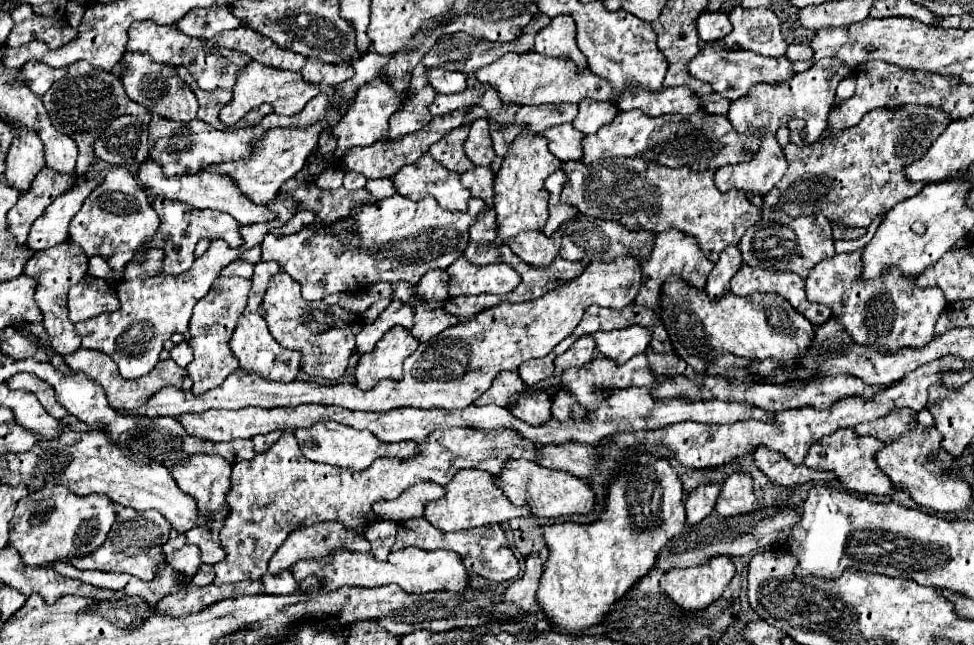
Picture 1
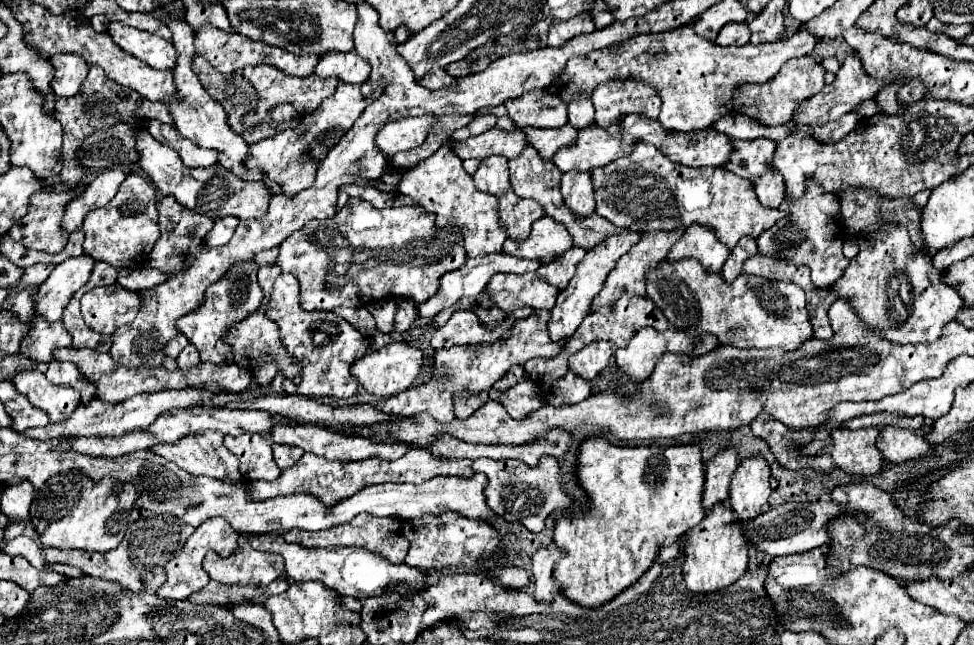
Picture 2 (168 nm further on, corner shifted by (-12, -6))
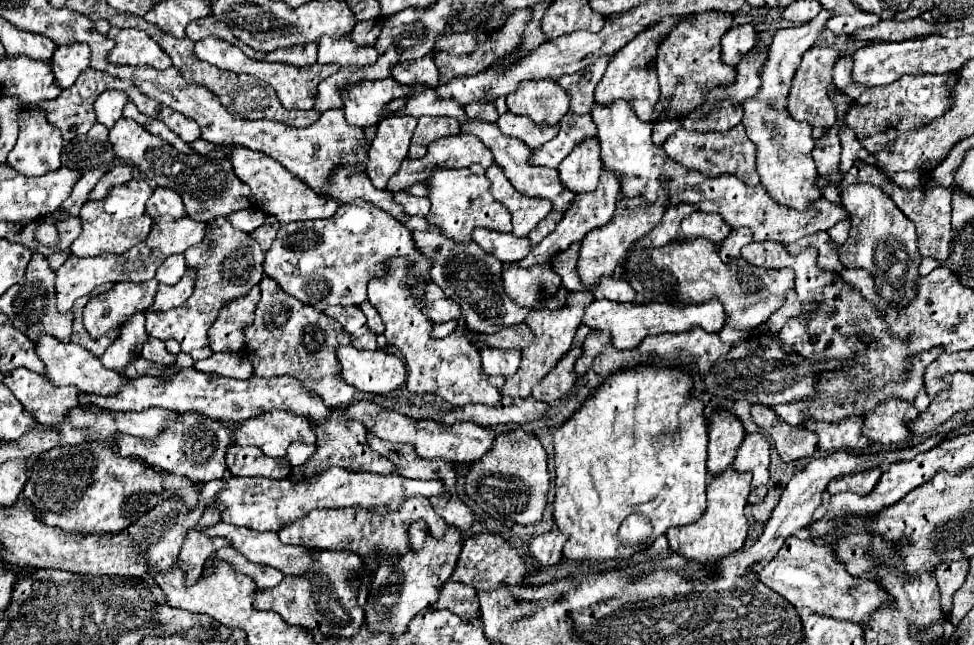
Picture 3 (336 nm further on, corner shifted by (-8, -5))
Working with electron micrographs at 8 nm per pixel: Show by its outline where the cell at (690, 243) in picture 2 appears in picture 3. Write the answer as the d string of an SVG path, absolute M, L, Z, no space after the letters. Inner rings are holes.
M693 212L681 222L677 240L697 240L707 238L717 248L721 246L721 240L729 236L731 228L725 224L725 220L719 214L705 214L705 212Z

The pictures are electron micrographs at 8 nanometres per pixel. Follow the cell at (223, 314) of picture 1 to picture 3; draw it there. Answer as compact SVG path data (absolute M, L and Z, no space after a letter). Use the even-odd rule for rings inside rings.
M225 216L211 220L207 224L203 242L185 250L187 266L199 266L191 298L175 310L147 314L145 328L153 338L177 340L181 344L181 350L191 354L193 360L209 358L213 354L209 350L209 338L207 338L209 326L215 322L225 302L231 302L233 298L247 294L253 288L253 284L257 284L263 278L263 258L265 254L261 252L259 244L251 238L251 234L243 234L241 230L233 228Z

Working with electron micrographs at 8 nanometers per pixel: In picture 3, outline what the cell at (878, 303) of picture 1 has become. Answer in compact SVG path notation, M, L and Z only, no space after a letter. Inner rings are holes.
M857 184L841 190L841 202L851 214L849 238L841 246L839 260L845 268L861 268L873 274L877 292L891 308L903 310L913 302L915 286L919 282L919 264L923 256L917 252L917 234L913 222L893 204L881 188L871 184Z

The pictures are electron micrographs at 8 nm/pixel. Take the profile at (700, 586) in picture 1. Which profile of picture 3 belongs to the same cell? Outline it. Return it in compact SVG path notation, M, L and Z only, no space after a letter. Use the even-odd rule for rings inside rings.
M729 468L725 474L719 474L717 478L709 480L705 514L689 526L667 530L667 540L669 540L671 550L685 556L687 560L699 564L699 568L701 568L699 578L701 580L713 578L713 566L717 566L717 562L743 550L745 536L749 530L749 522L745 516L749 484L751 484L751 474L735 472L733 468Z

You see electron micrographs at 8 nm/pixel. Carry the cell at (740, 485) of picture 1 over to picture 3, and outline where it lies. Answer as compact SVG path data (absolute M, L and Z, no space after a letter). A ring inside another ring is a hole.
M747 434L743 444L737 450L733 470L751 472L751 494L747 502L751 506L761 504L767 496L767 480L769 480L769 442L763 434Z

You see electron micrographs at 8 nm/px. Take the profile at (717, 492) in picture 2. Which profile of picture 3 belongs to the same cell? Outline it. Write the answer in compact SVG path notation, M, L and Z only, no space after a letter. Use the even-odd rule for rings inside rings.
M719 412L713 416L709 426L709 458L707 458L707 470L711 478L731 468L743 438L745 438L743 426L733 414Z

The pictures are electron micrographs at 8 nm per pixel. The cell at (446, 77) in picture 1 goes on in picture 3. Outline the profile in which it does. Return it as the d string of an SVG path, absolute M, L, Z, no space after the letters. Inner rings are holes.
M429 56L419 58L419 60L411 60L405 64L399 64L393 68L393 78L405 86L413 86L413 84L425 84L425 86L437 86L439 84L439 70L433 64L433 60Z

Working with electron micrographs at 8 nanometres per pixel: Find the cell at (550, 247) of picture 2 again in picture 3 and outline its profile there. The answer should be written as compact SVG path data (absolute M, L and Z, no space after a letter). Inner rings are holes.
M479 228L473 232L473 240L489 254L493 254L501 262L517 262L523 260L531 252L529 238L517 238L513 234Z

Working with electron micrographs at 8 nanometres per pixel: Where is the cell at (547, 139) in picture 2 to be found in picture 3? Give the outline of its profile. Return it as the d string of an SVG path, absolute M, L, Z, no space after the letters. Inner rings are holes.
M511 112L499 116L497 126L505 136L523 140L531 150L541 148L545 142L555 138L557 130L559 130L559 126L537 126L531 118L517 116L517 114L511 114Z

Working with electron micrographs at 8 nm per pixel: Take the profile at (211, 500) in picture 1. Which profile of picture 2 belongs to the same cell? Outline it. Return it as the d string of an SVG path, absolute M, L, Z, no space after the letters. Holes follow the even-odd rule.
M205 431L201 435L187 435L175 443L161 443L161 445L153 445L149 451L153 451L155 455L161 455L163 459L175 463L177 467L189 471L191 475L207 475L207 477L215 477L215 479L223 479L223 477L231 477L231 479L241 479L239 475L239 461L233 453L229 453L229 449L223 445L223 433L219 431Z

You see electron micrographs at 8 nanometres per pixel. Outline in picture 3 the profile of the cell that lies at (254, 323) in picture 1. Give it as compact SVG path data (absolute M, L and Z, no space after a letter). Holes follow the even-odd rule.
M259 284L251 288L249 294L225 304L219 318L209 328L209 342L213 352L241 354L245 350L245 328L253 322L253 314L259 302Z

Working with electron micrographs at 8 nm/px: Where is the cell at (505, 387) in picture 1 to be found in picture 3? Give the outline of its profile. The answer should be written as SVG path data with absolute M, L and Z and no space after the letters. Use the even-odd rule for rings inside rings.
M481 348L479 350L483 360L483 372L489 376L503 376L509 378L517 372L521 352L519 350L495 350L495 348Z

